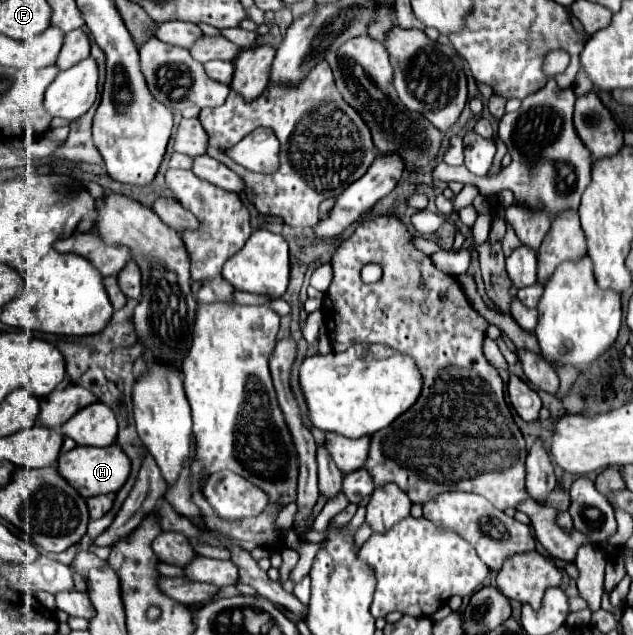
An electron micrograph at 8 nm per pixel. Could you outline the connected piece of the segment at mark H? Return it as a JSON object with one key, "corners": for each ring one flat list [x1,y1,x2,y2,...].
{"corners":[[112,443,108,447,74,447,72,451,60,455,58,473,68,483,72,483,72,487,78,487,78,491,82,491,82,497,116,493,130,475,130,459,122,447,118,447,118,443]]}

